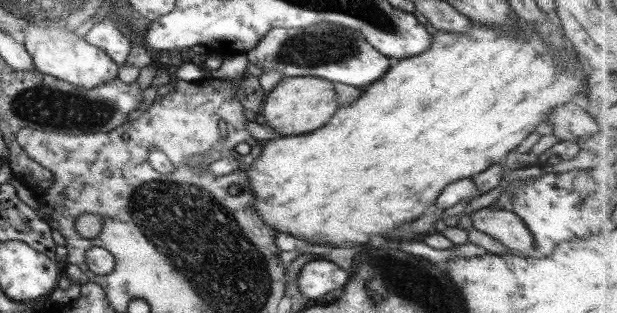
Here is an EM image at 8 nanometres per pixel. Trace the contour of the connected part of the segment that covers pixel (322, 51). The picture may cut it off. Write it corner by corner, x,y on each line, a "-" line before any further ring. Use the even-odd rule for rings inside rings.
328,22
306,28
271,28
259,41
256,48
246,52
250,64
263,71
277,70
284,77
313,76
365,88
390,70
389,59
368,44
364,35

